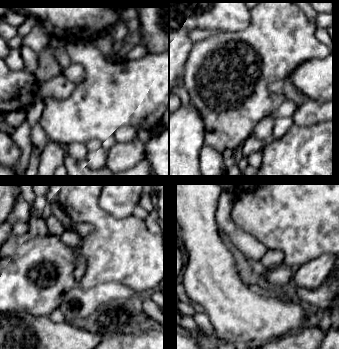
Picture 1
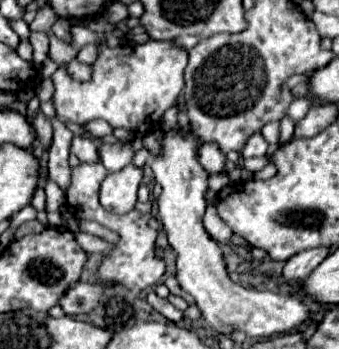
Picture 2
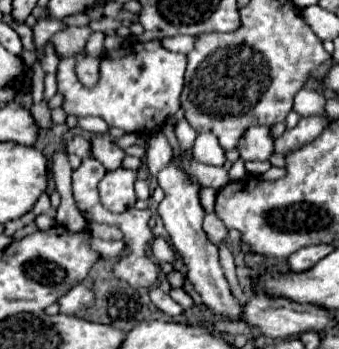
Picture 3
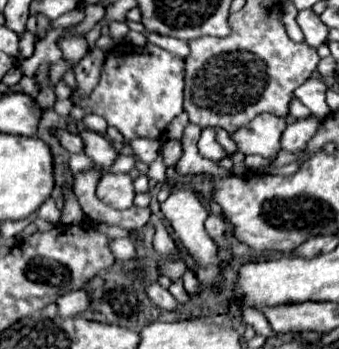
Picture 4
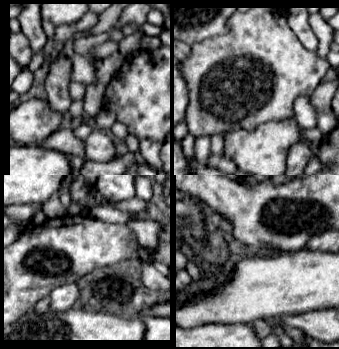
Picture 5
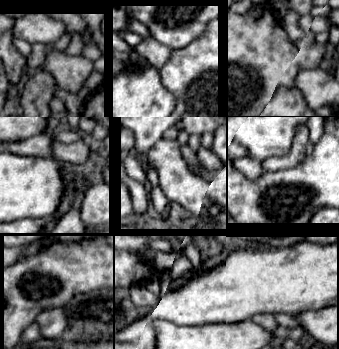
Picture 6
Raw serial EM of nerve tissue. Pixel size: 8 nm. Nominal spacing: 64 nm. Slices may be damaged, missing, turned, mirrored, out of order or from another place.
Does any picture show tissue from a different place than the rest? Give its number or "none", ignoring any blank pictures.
none

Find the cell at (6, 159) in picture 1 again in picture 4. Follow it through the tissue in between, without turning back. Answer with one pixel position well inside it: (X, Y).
(19, 113)

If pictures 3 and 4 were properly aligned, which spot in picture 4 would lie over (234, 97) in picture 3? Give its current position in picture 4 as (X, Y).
(235, 96)

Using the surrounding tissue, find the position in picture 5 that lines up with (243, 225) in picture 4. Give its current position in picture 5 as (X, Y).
(246, 226)

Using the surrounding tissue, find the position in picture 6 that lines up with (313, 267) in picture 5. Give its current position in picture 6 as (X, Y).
(310, 263)

